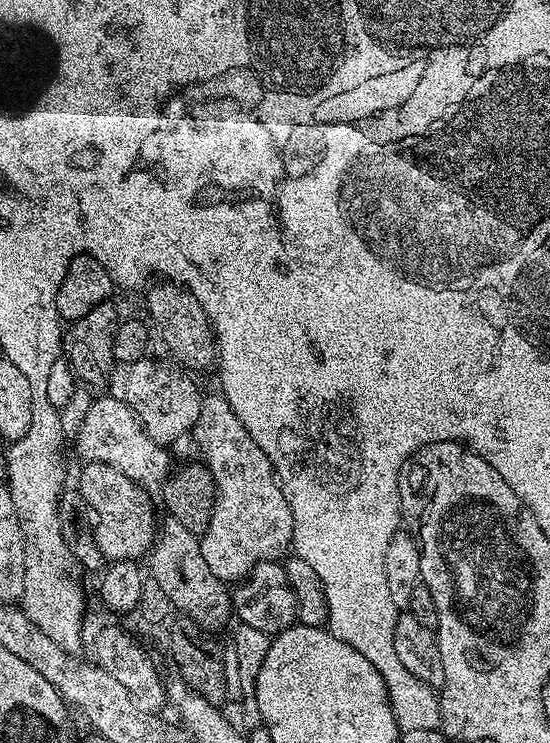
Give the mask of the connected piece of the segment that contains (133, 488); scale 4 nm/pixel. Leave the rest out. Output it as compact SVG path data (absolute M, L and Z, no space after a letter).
M88 462L83 465L80 472L80 483L78 489L85 505L92 507L92 512L96 515L96 528L94 535L96 544L101 548L107 561L113 560L134 560L139 561L147 557L152 551L152 545L156 543L158 535L158 519L156 512L152 509L152 500L147 496L145 489L141 485L135 484L126 474L114 470L114 466L103 464L102 462Z

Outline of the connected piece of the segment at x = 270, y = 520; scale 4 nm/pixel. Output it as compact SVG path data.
M222 394L205 395L201 399L200 417L194 429L195 436L196 444L204 455L201 456L203 463L208 465L216 483L216 499L212 501L212 513L206 530L200 536L202 558L206 558L206 566L210 566L210 571L219 580L240 582L247 577L255 564L261 564L263 560L279 561L289 551L294 530L290 506L282 494L280 479L276 477L270 458L262 454L262 446L258 446L254 438L250 438L246 426L238 422L234 410L230 410L230 402L226 402Z

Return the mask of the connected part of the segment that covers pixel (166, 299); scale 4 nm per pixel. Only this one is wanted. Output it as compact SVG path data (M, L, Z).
M156 282L146 296L148 314L152 318L153 327L157 328L160 338L167 350L172 354L171 359L181 367L194 370L212 369L218 360L216 338L212 325L208 321L201 303L181 284L171 282Z

